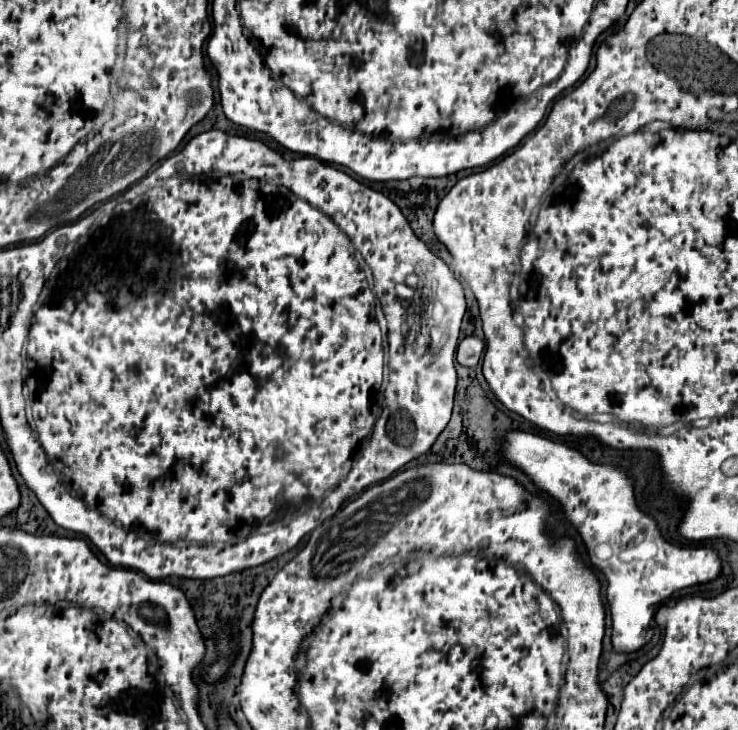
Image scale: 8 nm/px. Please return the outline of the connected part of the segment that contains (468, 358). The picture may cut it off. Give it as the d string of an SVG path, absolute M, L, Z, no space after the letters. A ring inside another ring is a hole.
M467 336L461 340L459 348L457 348L457 362L461 366L467 366L467 368L475 368L481 360L481 354L483 354L483 340L477 338L477 336Z

